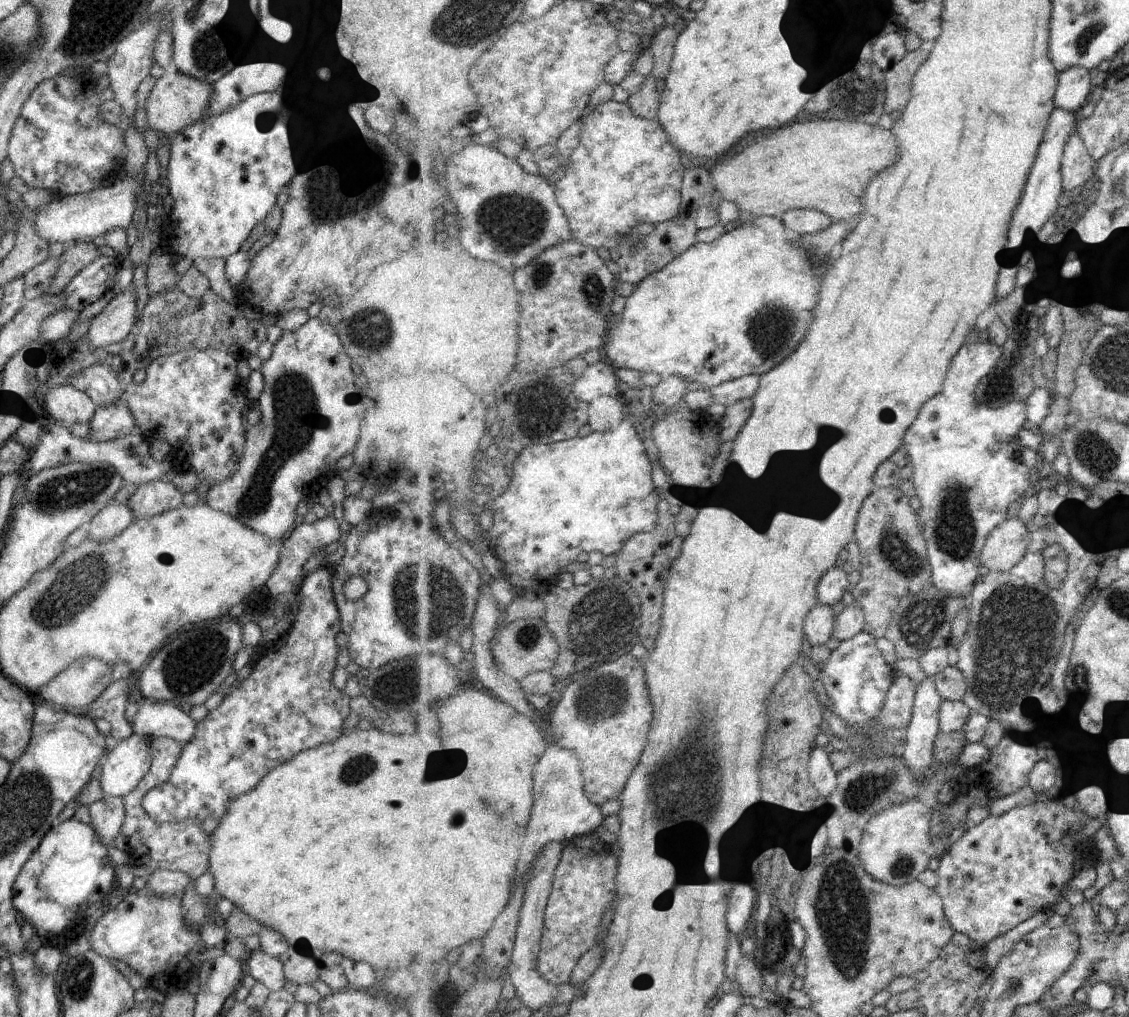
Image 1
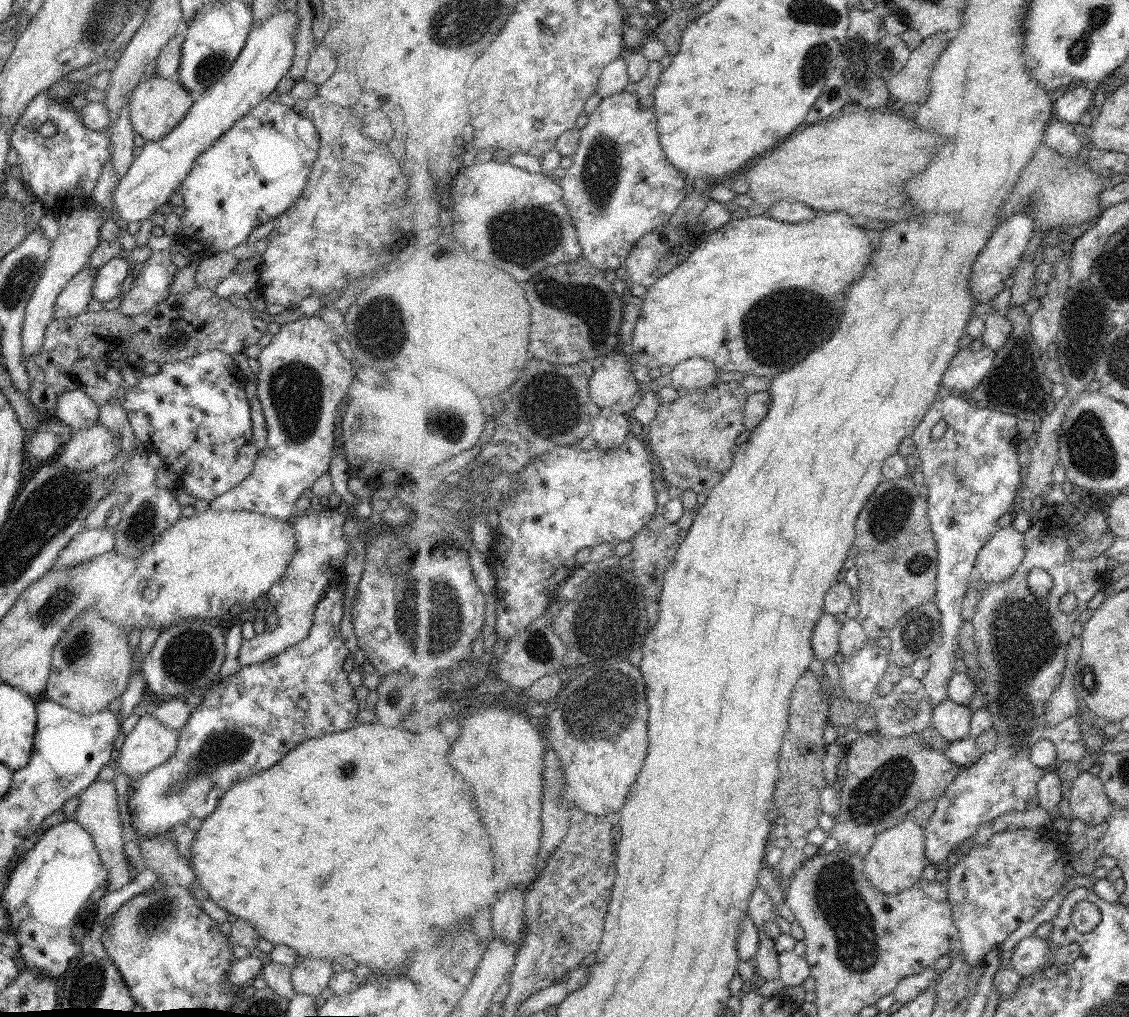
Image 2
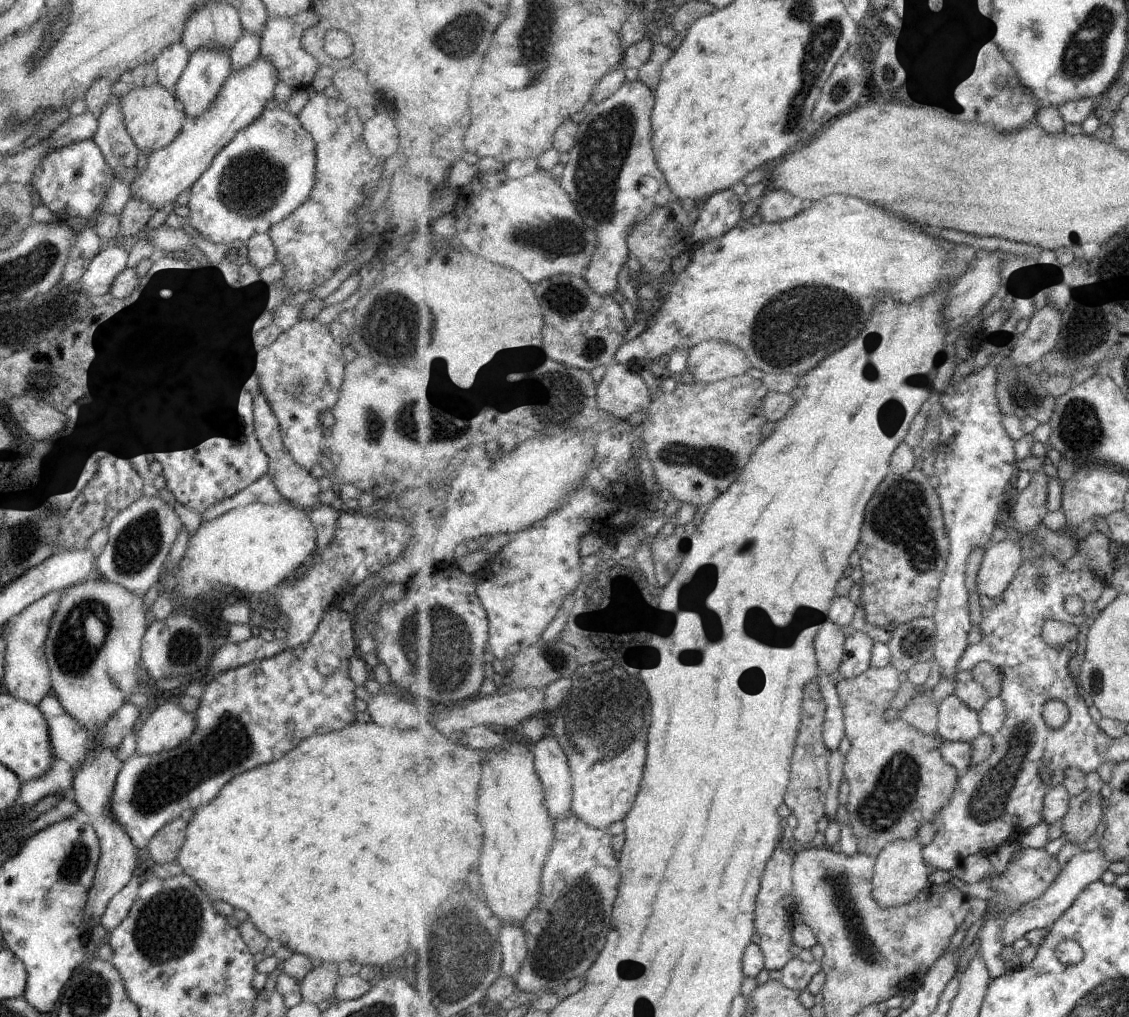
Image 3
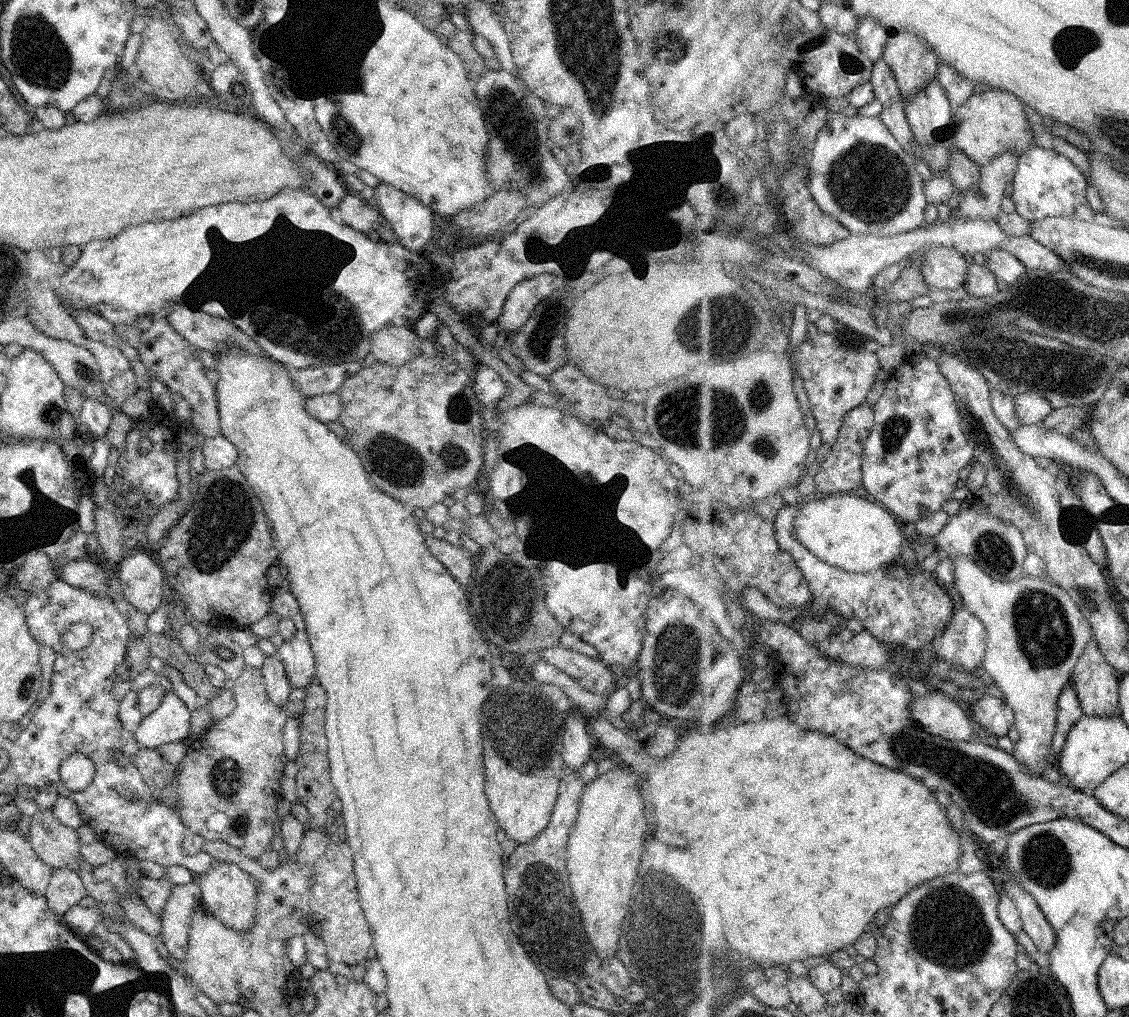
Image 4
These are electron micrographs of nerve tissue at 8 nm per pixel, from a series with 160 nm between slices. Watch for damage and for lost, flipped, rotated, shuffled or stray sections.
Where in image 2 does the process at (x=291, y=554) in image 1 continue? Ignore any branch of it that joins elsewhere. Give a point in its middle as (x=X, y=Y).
(x=318, y=562)

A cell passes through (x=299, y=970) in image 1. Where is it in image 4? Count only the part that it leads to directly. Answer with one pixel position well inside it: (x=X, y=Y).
(x=810, y=1000)

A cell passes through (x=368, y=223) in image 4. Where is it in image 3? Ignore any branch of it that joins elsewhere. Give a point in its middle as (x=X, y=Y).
(x=777, y=206)

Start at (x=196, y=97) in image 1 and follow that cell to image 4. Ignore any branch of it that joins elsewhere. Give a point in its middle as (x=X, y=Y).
(x=992, y=123)

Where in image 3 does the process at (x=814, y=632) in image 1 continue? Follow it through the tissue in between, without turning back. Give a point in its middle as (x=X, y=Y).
(x=831, y=645)

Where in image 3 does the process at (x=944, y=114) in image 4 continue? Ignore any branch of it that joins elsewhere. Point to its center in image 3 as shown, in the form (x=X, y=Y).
(x=200, y=83)

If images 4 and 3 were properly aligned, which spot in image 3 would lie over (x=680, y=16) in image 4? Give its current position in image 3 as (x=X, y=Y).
(x=448, y=16)

